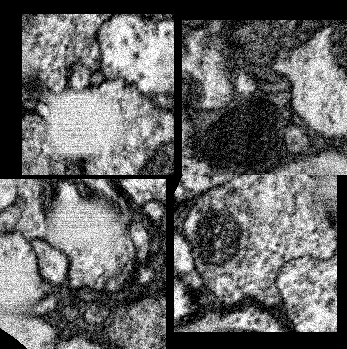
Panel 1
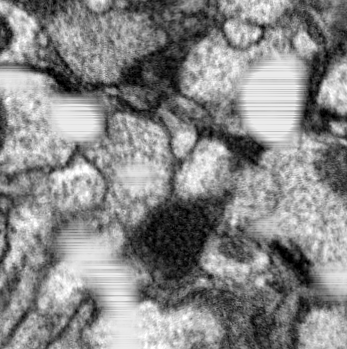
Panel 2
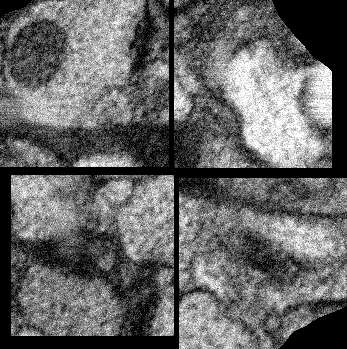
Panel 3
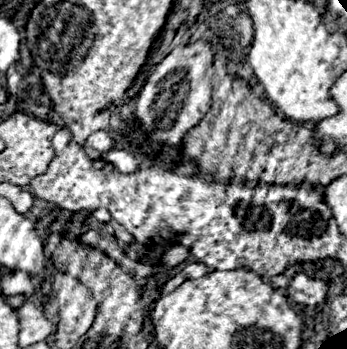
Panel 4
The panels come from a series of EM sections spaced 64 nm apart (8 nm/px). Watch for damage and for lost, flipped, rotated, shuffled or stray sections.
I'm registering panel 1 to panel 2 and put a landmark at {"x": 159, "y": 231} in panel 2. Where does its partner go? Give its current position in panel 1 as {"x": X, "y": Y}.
{"x": 244, "y": 156}

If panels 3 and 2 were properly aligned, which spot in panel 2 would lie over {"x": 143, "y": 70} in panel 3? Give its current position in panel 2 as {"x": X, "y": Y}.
{"x": 268, "y": 245}

